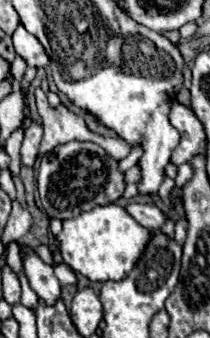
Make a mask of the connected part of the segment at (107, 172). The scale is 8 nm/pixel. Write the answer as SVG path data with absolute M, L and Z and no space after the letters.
M70 141L44 155L38 165L36 181L42 207L50 217L58 219L80 215L96 205L116 203L122 199L126 189L124 173L118 169L118 161L92 141Z

